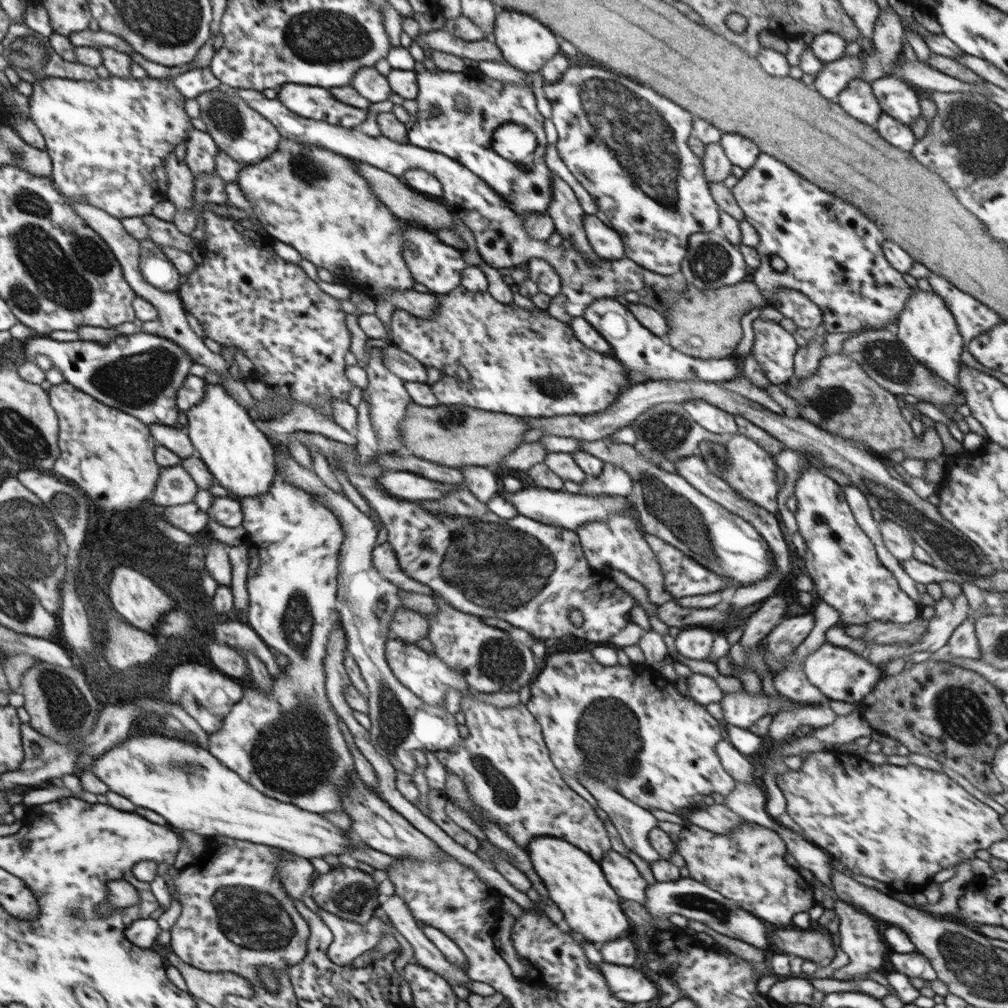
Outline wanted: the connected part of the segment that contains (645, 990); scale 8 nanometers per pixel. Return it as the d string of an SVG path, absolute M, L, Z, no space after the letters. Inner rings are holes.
M602 962L597 966L604 976L608 989L612 996L628 1004L636 1002L648 1002L654 998L654 992L658 996L658 990L654 990L654 984L636 968L618 966Z

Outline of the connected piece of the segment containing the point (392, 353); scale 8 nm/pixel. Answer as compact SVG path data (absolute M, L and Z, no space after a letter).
M394 344L381 348L381 357L384 366L398 378L406 382L426 383L426 367Z

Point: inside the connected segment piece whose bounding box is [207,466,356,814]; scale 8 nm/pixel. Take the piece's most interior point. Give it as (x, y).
(287, 742)

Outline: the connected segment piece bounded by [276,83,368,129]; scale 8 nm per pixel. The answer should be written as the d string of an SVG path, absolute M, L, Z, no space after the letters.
M287 83L277 90L276 98L288 110L310 120L357 129L368 116L367 109L354 108L336 100L328 89Z

